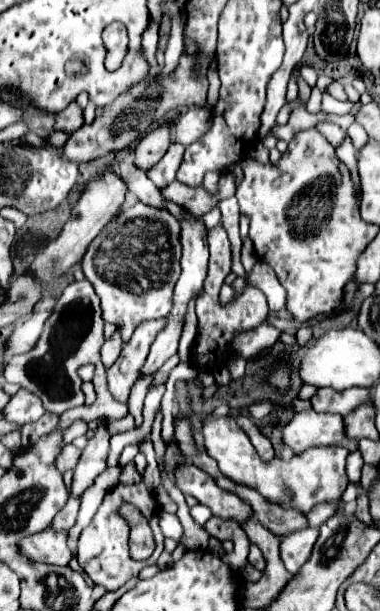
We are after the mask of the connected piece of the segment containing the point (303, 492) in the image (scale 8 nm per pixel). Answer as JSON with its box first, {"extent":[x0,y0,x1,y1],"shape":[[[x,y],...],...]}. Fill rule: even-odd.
{"extent":[201,415,349,513],"shape":[[[207,415],[201,425],[201,433],[205,439],[207,453],[219,463],[221,473],[229,477],[231,481],[239,485],[247,485],[257,489],[263,497],[283,503],[287,509],[297,507],[299,511],[307,513],[315,503],[323,501],[337,501],[339,495],[347,487],[347,473],[345,473],[345,459],[349,451],[341,445],[329,445],[329,447],[311,447],[303,451],[301,455],[291,457],[289,461],[273,459],[271,463],[265,463],[259,459],[257,451],[253,449],[249,437],[243,433],[243,429],[237,425],[233,417],[213,417]],[[287,491],[293,493],[291,499],[287,499]]]}

